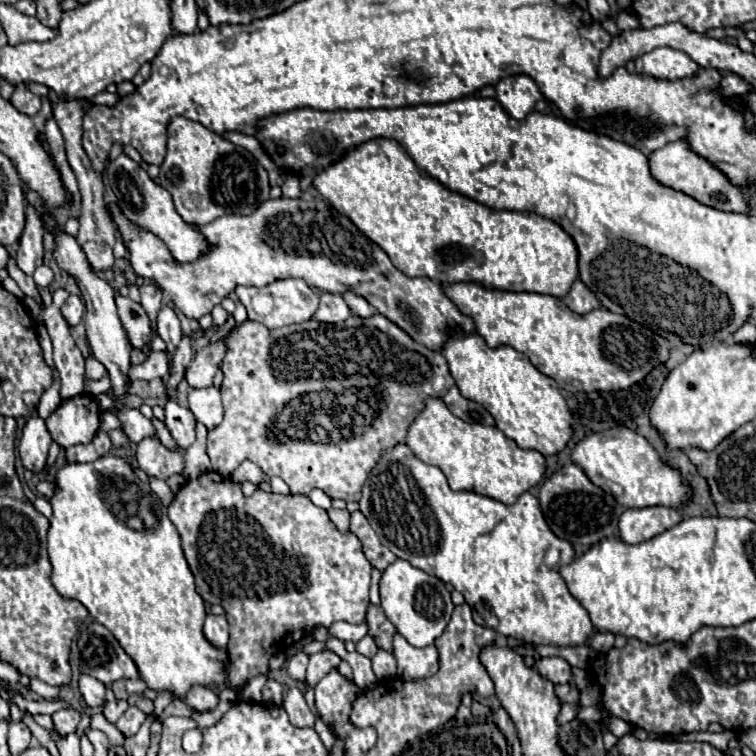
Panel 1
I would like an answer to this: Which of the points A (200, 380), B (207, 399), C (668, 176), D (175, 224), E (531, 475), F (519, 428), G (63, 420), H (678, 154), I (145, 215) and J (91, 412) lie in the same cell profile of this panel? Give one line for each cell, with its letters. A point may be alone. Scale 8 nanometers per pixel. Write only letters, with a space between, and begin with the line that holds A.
A
B
C H
D I
E
F
G J

